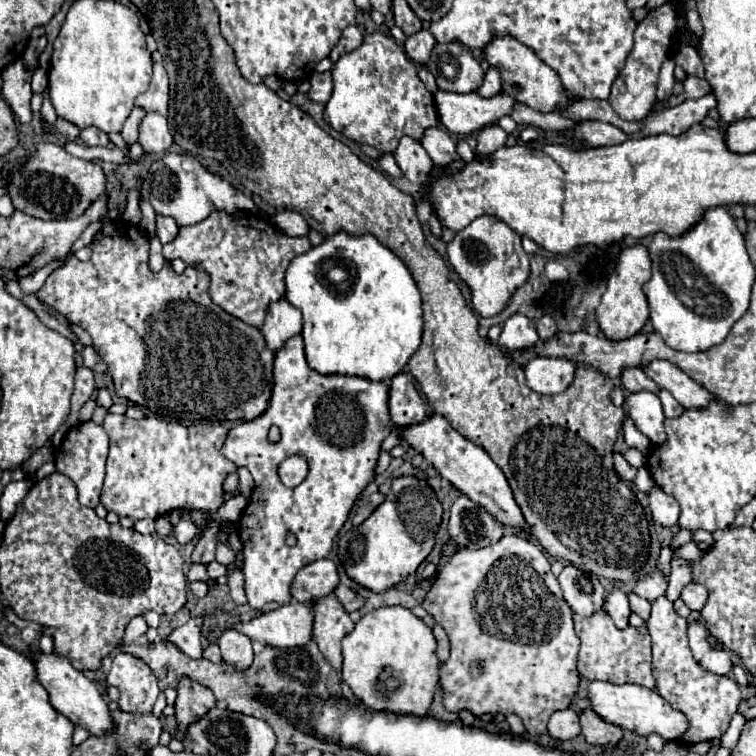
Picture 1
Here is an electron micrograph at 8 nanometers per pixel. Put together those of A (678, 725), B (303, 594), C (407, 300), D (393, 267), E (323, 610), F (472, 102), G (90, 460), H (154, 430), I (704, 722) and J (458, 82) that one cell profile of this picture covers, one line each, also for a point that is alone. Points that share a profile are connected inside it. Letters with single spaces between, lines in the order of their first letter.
A
B
C D
E
F
G
H
I
J

